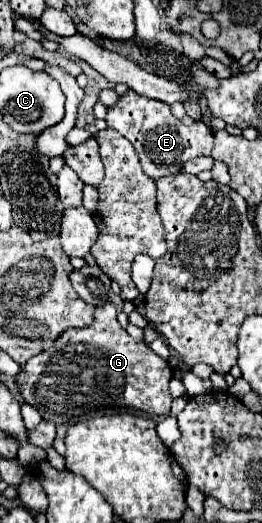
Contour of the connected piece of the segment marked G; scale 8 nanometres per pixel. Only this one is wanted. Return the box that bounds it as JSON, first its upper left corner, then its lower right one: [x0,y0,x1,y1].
[17,302,173,426]

